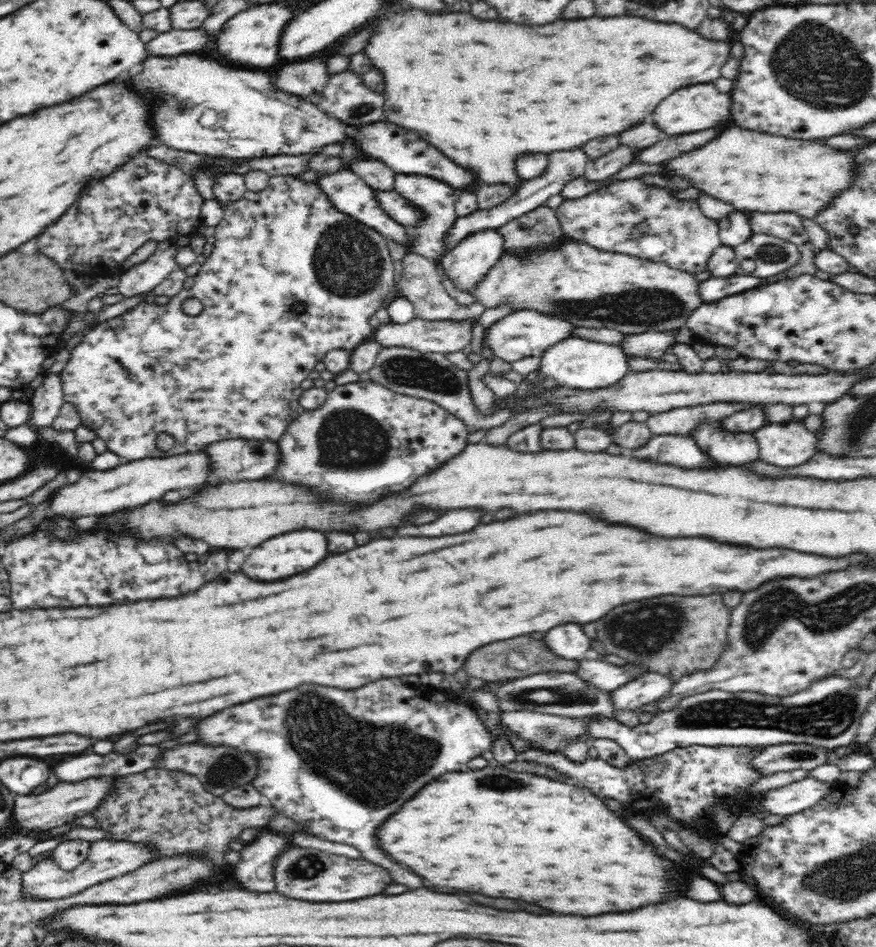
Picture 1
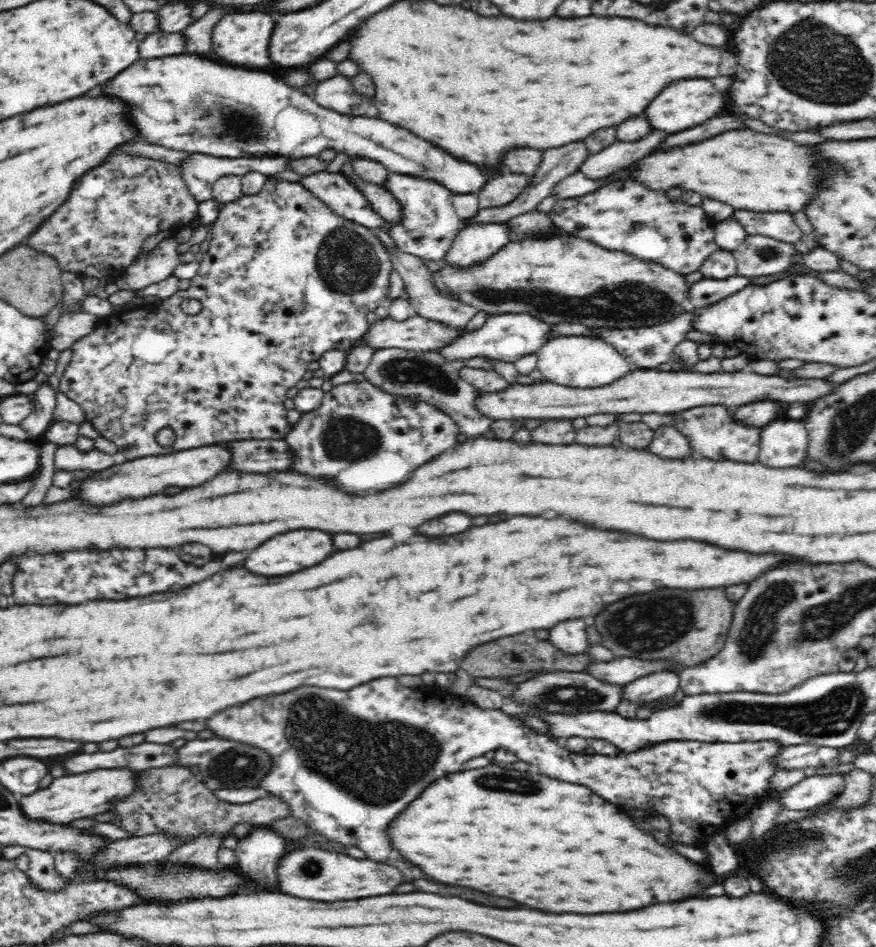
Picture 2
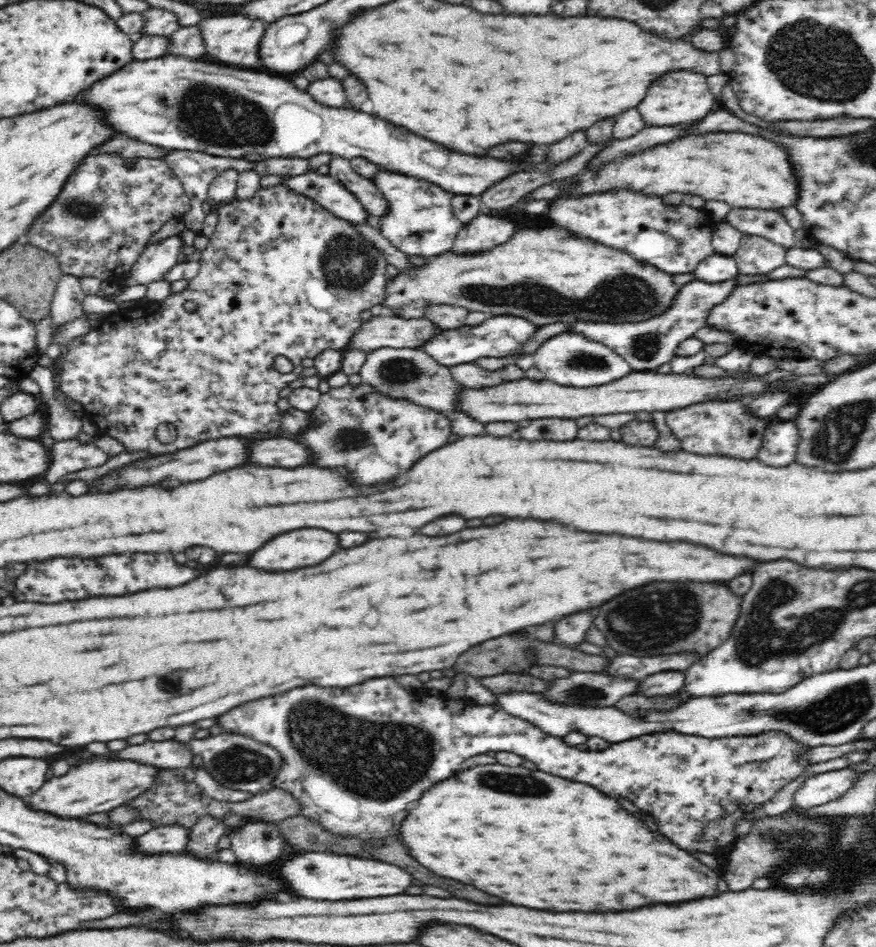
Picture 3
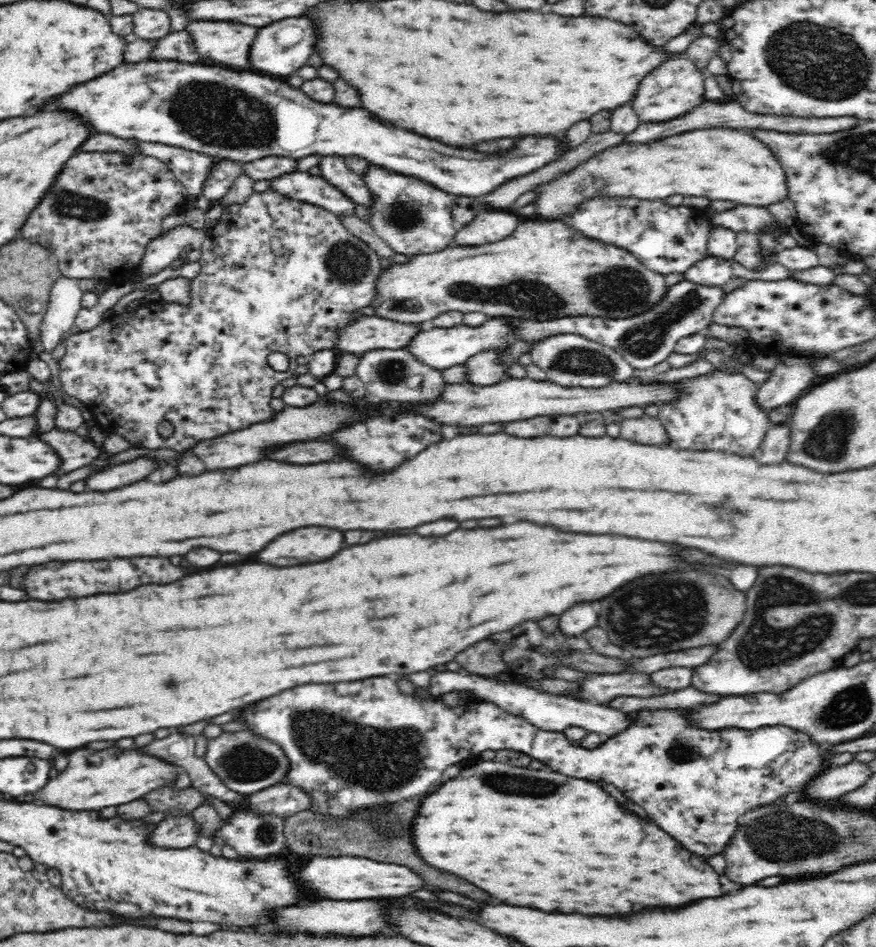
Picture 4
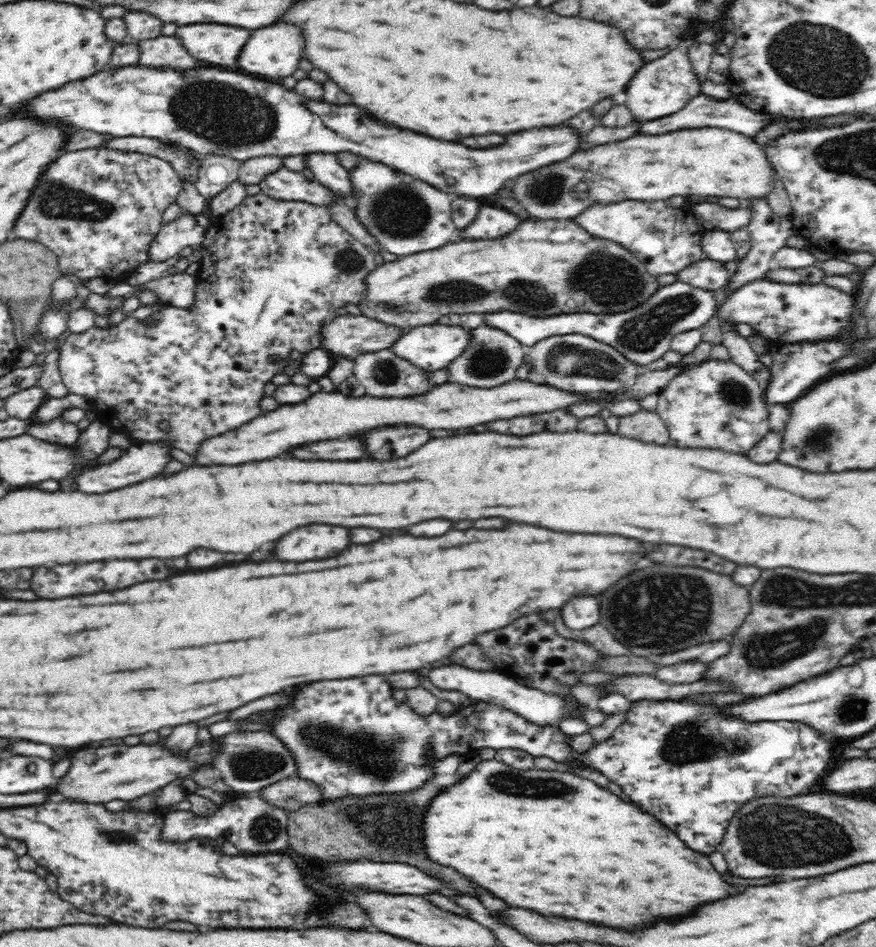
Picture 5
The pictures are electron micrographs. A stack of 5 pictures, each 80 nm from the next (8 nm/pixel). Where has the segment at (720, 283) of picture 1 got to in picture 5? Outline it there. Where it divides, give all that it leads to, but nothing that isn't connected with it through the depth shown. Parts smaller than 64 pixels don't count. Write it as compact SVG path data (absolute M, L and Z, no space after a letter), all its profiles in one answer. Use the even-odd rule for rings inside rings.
M675 281L661 286L644 304L635 309L618 314L564 314L550 318L536 318L517 312L486 313L484 324L494 327L514 337L525 349L534 346L540 340L551 336L576 333L592 337L598 342L620 351L632 363L644 366L660 360L670 350L671 340L681 332L699 329L704 326L716 312L714 290L704 290L686 282Z

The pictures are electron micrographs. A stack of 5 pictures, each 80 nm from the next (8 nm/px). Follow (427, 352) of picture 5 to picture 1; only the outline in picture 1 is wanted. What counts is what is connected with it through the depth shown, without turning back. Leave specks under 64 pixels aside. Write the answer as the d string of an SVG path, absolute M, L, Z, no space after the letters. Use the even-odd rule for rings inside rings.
M514 310L512 314L508 314L507 317L499 320L487 330L483 346L490 346L496 357L511 363L522 360L524 357L541 357L548 348L556 343L570 337L576 337L574 330L578 327L580 326L576 326L559 316L542 314L537 310Z

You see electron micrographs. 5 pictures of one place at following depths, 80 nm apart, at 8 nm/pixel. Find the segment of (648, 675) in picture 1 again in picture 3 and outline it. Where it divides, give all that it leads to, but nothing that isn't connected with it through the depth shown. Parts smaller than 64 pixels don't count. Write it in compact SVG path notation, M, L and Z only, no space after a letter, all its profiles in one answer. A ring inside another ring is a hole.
M664 671L645 676L638 681L633 694L659 697L678 694L684 686L684 671Z

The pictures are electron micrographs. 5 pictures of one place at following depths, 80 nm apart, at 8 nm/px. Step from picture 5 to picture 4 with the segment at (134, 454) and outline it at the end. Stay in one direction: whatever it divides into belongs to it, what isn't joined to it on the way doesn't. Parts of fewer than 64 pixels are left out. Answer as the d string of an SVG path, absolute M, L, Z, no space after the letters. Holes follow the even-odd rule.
M138 458L134 462L112 466L112 468L106 468L104 472L100 472L100 474L90 476L86 480L86 486L90 490L96 490L96 492L114 490L114 488L120 488L120 486L126 486L126 484L132 484L132 482L138 482L138 480L146 478L156 466L158 466L156 460Z

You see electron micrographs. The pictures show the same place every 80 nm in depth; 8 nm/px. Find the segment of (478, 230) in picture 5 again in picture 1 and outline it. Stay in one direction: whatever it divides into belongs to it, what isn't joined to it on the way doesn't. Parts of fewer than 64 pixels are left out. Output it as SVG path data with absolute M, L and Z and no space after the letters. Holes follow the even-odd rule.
M497 229L476 232L442 256L442 270L458 290L471 294L503 255L503 245Z

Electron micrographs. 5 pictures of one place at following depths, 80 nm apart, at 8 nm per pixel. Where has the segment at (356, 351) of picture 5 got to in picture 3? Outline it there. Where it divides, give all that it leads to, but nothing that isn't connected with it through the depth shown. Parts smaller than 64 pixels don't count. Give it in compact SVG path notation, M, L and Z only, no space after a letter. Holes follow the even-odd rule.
M377 316L364 321L359 331L350 339L349 348L372 352L377 348L422 349L442 332L431 320Z

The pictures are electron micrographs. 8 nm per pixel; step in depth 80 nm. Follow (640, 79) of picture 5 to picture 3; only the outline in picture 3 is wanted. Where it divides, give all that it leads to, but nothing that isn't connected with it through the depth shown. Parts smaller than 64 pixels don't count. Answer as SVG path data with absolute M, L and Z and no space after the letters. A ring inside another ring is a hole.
M692 71L672 72L668 76L662 76L656 84L652 84L646 100L640 102L638 112L644 116L646 122L654 122L658 126L692 126L718 108L718 98L710 91L706 78L704 74Z

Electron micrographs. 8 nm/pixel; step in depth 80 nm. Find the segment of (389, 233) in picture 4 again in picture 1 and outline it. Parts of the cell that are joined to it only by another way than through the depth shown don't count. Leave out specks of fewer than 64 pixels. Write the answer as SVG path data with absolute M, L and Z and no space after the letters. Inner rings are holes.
M397 174L395 191L400 193L410 203L424 210L425 217L416 227L408 228L411 231L410 246L408 252L421 254L426 258L435 260L444 254L443 239L448 230L454 226L454 220L459 216L455 209L458 190L452 188L440 180L434 180L430 176L404 176Z

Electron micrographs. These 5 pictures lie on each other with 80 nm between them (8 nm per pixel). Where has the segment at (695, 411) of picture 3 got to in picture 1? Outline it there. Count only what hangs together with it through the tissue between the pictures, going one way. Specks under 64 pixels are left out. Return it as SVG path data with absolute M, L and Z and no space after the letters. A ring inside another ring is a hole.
M720 422L700 425L691 437L695 443L722 464L746 464L758 458L758 443L752 433L720 431Z

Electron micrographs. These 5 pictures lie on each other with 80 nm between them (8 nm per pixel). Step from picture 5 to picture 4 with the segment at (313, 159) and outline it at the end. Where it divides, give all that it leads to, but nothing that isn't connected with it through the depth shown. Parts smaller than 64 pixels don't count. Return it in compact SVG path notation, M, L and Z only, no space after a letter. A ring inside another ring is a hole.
M322 156L322 162L320 162L319 166L320 170L322 170L322 178L344 192L356 204L371 210L373 205L372 191L367 188L362 176L348 168L345 157Z

